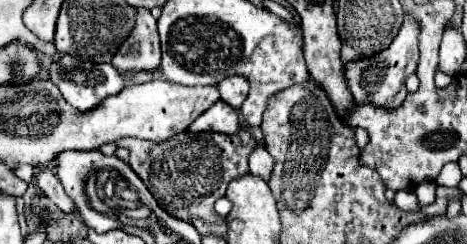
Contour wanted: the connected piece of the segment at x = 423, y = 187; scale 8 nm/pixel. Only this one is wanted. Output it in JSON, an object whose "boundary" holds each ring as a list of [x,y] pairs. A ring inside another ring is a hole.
{"boundary":[[[422,182],[420,186],[416,186],[418,202],[420,202],[422,206],[432,204],[432,200],[434,200],[434,190],[436,190],[436,184],[434,184],[434,182]]]}

